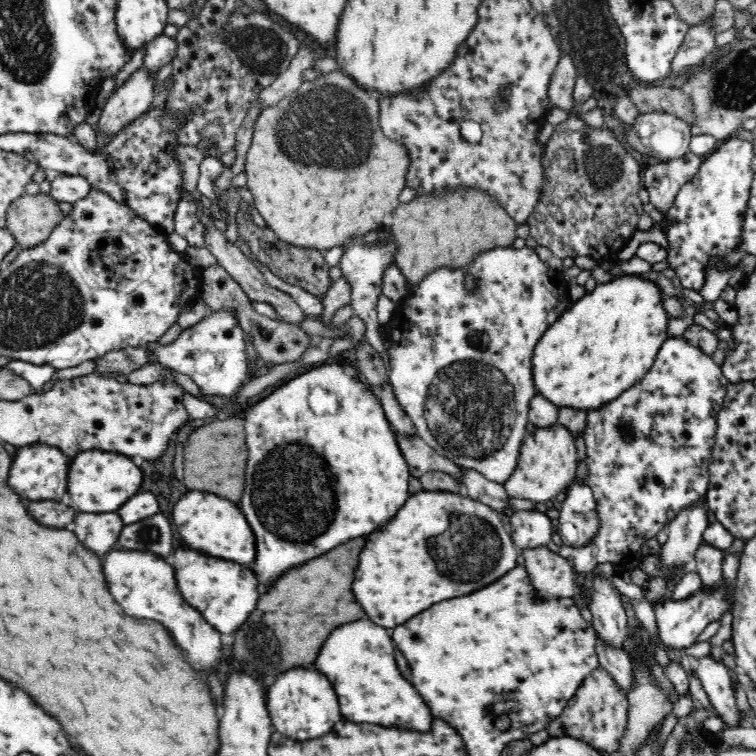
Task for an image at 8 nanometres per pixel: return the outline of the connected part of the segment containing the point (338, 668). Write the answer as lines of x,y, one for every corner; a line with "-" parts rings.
370,620
338,626
322,643
314,668
330,680
338,694
342,714
352,722
402,726
424,733
433,730
432,714
428,706
398,670
394,644
386,628

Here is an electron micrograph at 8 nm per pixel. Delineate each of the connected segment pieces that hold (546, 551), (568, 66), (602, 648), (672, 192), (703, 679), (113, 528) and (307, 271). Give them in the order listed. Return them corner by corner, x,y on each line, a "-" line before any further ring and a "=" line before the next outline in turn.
546,547
532,548
520,552
524,558
524,566
528,571
531,583
534,585
536,596
540,598
573,598
577,594
576,571
560,554
=
562,54
556,66
554,75
547,88
547,96
550,97
553,106
563,108
567,112
573,112
575,116
582,116
597,107
597,100
593,96
583,103
574,101
574,86
577,80
577,67
572,55
=
596,636
596,654
600,665
610,676
614,682
626,693
634,688
634,673
632,673
632,660
624,651
624,648
614,648
606,646
=
688,151
682,158
646,163
641,176
642,187
649,192
649,202
663,214
675,201
683,184
699,171
703,157
=
704,656
695,662
694,670
708,695
711,708
717,712
729,728
740,726
740,714
736,707
735,690
731,683
731,674
721,660
=
116,512
110,514
78,514
74,520
74,532
78,534
80,542
98,552
104,554
116,544
120,530
125,524
=
267,226
244,228
240,238
246,240
246,244
250,244
249,249
254,253
257,262
264,263
270,267
274,275
288,281
290,284
296,285
320,299
324,298
331,288
333,282
330,278
330,266
324,260
323,252
282,242
275,235
275,232

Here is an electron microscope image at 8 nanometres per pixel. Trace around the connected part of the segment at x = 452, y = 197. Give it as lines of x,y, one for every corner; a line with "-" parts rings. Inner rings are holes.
448,190
444,196
420,196
416,195
408,203
400,203
392,212
392,232
393,240
397,249
395,250
395,265
402,271
407,279
407,284
418,285
426,276
429,276
436,269
442,268
465,268
474,262
480,252
496,247
512,247
516,240
517,222
502,208
492,200
490,196
482,194
483,190

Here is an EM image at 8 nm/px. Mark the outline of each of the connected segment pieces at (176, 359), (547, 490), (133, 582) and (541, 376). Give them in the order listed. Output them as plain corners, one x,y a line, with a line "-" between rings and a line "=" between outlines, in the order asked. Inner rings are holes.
209,310
198,323
184,329
172,344
162,346
155,343
146,347
146,350
156,354
163,366
190,376
206,398
232,396
240,389
248,372
244,334
234,311
=
560,423
550,424
548,428
536,427
536,430
522,441
518,466
512,476
502,484
506,493
512,498
550,505
552,498
564,494
566,488
577,478
576,468
579,459
574,440
574,435
=
114,549
104,558
102,566
108,588
126,614
158,620
170,632
174,644
186,654
186,660
194,670
204,674
208,674
210,670
218,670
218,664
222,662
222,634
206,624
200,611
184,602
182,593
178,592
171,561
150,552
=
620,275
606,284
598,284
590,293
577,295
570,307
558,318
558,321
550,325
550,328
544,332
542,339
538,340
538,344
534,347
531,363
533,368
533,383
537,392
558,409
568,408
588,413
603,408
606,404
609,404
610,400
614,400
616,396
620,396
630,386
634,386
650,370
650,367
654,364
656,355
658,355
660,348
662,348
662,344
669,338
666,329
671,317
669,317
663,307
663,303
661,302
663,298
662,291
658,289
658,286
654,282
644,280
639,275

